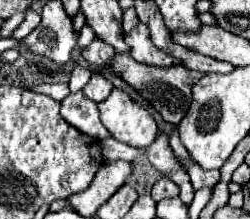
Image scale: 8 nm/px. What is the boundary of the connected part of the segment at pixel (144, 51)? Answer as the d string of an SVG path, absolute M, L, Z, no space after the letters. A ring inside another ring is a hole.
M138 23L128 35L124 35L126 45L130 47L130 55L146 65L156 65L156 67L172 67L172 65L180 65L178 59L166 55L164 51L160 51L152 41L150 41L150 31L144 23Z

